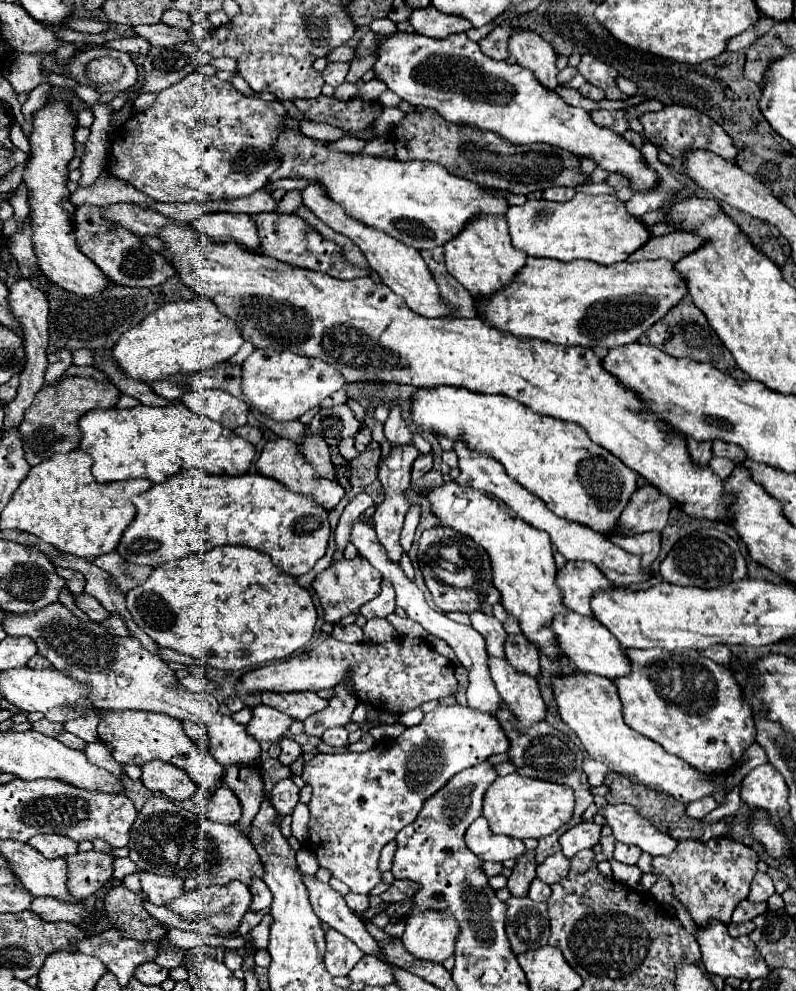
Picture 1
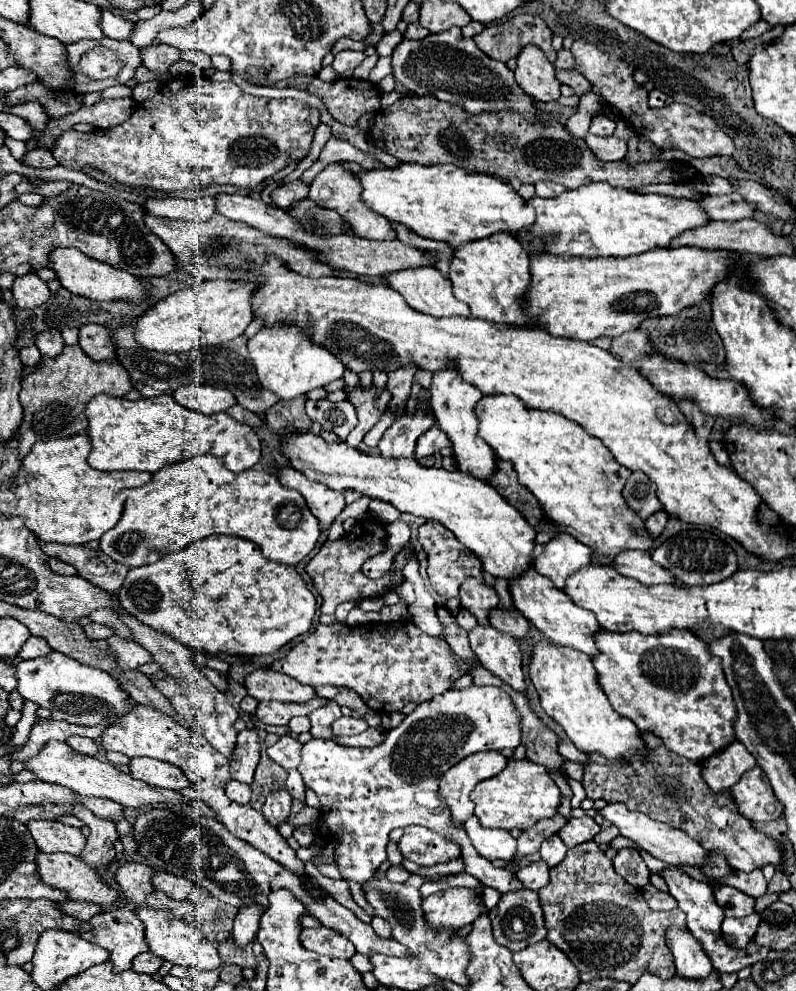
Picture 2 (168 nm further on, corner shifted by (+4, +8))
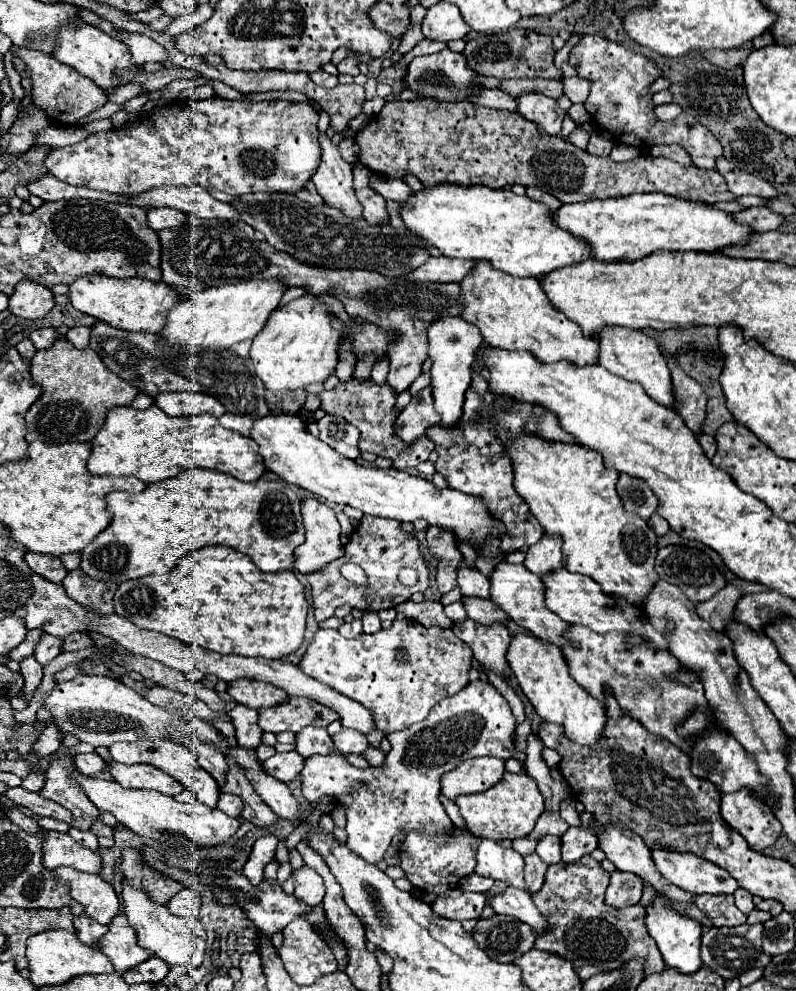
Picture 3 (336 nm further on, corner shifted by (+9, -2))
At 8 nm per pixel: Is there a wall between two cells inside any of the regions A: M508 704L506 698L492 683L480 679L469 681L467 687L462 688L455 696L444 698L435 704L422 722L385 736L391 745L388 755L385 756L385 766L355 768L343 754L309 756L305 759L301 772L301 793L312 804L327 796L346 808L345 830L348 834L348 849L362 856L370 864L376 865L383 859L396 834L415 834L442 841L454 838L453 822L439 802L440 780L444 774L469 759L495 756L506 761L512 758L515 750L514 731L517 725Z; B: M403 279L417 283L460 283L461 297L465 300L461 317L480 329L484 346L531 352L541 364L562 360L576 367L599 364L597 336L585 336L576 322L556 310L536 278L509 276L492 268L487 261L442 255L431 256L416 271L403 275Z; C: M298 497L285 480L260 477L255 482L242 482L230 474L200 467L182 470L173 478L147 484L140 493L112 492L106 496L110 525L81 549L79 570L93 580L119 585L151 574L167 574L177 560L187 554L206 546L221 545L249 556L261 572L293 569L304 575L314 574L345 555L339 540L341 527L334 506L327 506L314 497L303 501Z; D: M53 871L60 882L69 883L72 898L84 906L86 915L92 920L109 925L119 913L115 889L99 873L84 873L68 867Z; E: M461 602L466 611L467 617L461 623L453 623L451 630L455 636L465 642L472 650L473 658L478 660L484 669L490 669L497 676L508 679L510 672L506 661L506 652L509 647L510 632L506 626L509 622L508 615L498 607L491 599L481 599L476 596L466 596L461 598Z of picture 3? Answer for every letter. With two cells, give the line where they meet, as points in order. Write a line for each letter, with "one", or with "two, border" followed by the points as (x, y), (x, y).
A: one
B: two, border (475, 261), (474, 269), (458, 282)
C: two, border (301, 501), (300, 513), (304, 528), (304, 540), (294, 550), (293, 568)
D: one
E: two, border (467, 617), (486, 625), (493, 622), (502, 622), (505, 625)

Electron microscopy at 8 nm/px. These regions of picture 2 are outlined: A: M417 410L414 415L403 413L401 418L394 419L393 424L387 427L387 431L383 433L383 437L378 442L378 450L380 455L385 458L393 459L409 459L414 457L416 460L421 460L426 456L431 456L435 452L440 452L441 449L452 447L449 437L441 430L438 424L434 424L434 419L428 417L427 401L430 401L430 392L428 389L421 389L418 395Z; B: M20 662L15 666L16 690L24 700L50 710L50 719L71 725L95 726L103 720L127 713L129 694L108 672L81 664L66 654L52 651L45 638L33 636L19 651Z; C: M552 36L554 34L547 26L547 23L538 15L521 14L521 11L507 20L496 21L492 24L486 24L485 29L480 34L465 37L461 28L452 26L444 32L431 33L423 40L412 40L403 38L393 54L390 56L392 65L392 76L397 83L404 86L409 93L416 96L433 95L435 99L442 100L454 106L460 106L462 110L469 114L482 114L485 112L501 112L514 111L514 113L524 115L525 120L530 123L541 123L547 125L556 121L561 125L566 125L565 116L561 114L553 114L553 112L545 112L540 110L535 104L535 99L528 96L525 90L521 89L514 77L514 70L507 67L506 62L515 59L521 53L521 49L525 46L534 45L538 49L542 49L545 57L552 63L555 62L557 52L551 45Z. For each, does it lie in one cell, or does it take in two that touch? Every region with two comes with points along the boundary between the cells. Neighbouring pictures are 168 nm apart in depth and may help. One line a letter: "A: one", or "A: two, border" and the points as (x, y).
A: two, border (435, 424), (429, 427), (417, 439), (414, 456)
B: two, border (52, 651), (45, 655), (21, 660)
C: two, border (472, 38), (474, 43), (484, 53), (505, 63)

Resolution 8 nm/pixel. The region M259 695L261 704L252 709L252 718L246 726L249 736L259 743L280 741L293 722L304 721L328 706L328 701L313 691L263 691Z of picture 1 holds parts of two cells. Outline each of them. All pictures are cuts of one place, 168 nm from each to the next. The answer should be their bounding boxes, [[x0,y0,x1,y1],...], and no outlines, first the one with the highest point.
[[259,691,328,721],[246,704,296,743]]

